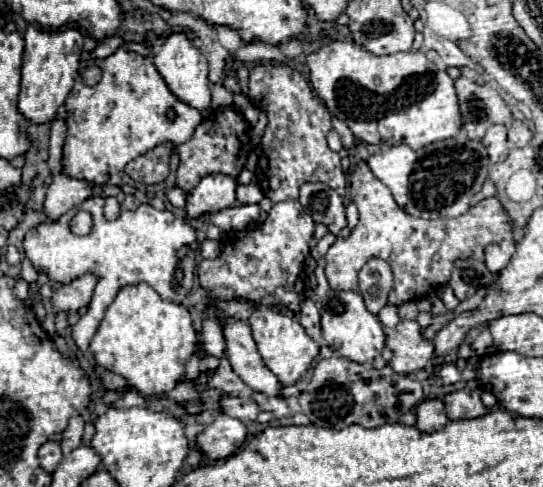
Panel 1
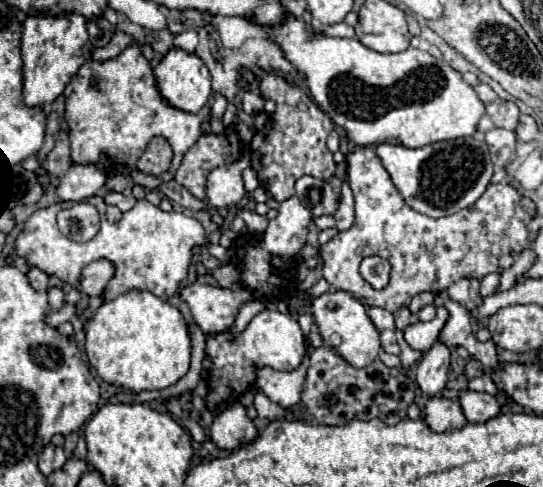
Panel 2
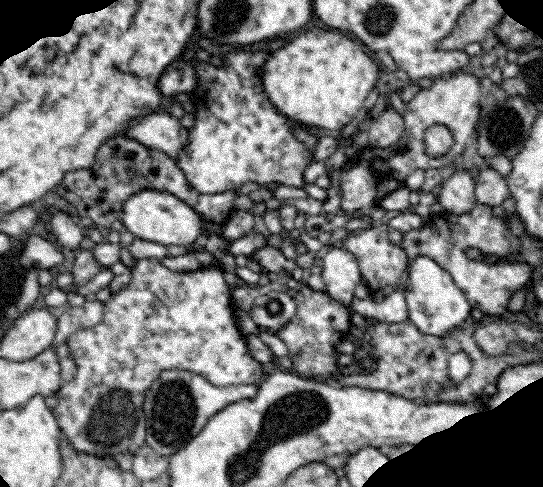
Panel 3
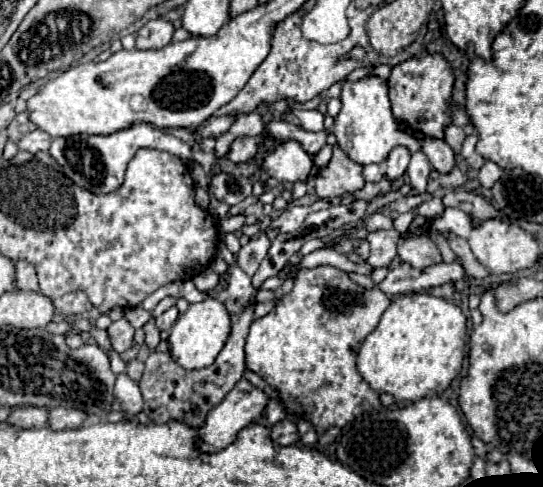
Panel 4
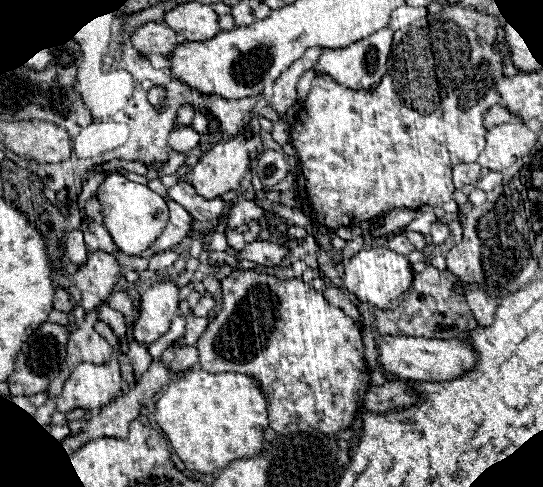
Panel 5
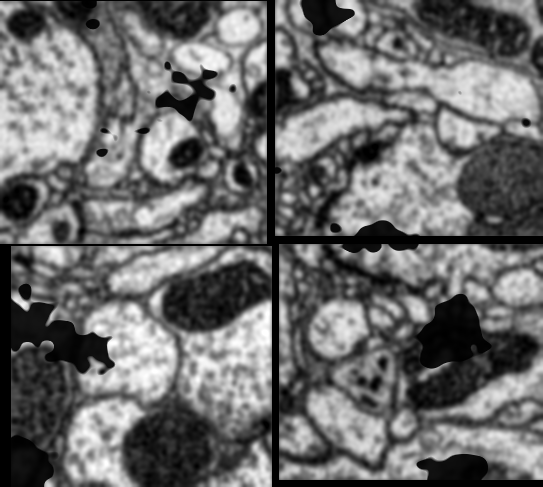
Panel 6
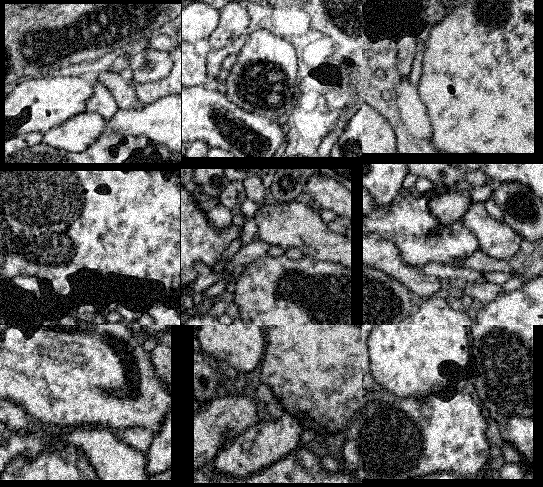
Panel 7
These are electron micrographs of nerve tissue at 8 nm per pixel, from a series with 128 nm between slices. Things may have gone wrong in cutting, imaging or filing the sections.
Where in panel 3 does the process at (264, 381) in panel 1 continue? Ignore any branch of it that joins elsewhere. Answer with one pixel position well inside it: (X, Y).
(161, 131)

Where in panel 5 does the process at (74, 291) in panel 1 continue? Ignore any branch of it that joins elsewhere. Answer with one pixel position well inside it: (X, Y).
(157, 307)

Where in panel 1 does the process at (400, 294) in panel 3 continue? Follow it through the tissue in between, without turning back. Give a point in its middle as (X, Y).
(109, 126)

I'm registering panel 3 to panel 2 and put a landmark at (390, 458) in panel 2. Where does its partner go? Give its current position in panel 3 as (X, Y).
(47, 146)

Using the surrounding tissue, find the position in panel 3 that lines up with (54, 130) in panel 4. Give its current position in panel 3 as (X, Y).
(169, 466)

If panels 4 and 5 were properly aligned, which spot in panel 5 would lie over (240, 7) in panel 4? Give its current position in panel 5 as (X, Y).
(156, 35)

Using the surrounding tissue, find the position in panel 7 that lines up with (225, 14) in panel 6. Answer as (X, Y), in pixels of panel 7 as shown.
(312, 8)

